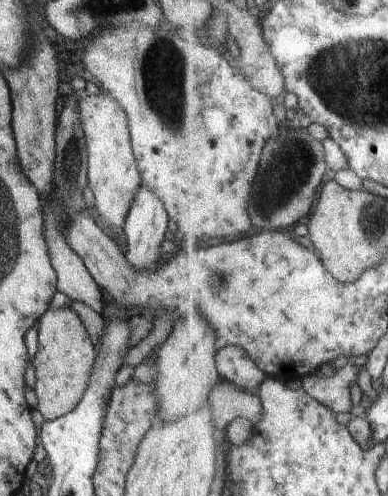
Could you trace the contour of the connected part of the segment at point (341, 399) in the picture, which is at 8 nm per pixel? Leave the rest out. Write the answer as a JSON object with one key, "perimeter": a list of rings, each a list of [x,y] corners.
{"perimeter":[[[348,363],[335,377],[325,377],[317,373],[303,378],[303,389],[336,413],[349,413],[357,402],[357,392],[352,388],[357,386],[359,373],[361,366]]]}

